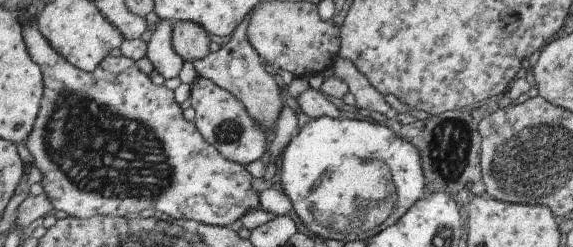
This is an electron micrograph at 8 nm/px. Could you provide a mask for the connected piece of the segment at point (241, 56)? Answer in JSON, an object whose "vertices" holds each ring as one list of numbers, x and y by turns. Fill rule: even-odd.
{"vertices":[[248,17,245,19,237,31,233,34,227,45,220,47,217,52,210,52,206,58,194,60,193,66,196,70,197,77,208,78,216,82,218,86,230,90,236,95,241,102,246,104,246,110,250,110,252,118,266,128,268,138,274,134,276,124,280,120,280,114,286,106,286,100,282,96,282,88,278,86,278,82,272,74,268,74,266,66,262,64,264,61,260,54,254,49,254,46,248,40]]}

